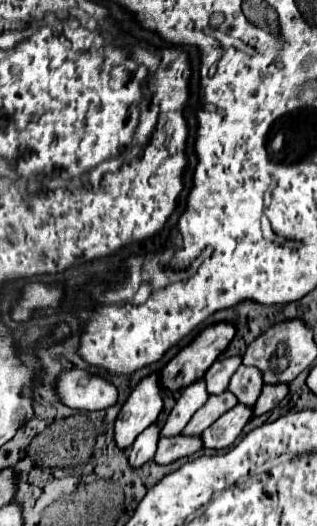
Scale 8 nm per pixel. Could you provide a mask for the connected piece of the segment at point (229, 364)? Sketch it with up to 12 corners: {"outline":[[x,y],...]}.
{"outline":[[240,356],[216,360],[204,376],[208,394],[226,392]]}

